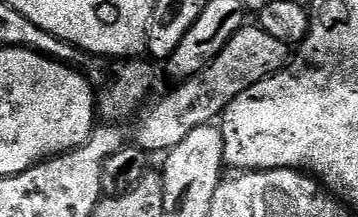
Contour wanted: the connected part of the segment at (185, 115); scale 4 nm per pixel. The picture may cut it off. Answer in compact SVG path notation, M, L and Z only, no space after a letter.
M247 24L212 59L212 63L204 71L194 77L175 84L171 93L166 93L138 121L138 139L136 145L146 150L150 155L165 154L176 143L182 142L196 127L217 122L222 112L248 87L260 83L264 78L279 73L288 64L288 47L280 39L272 39L268 31L257 24Z

